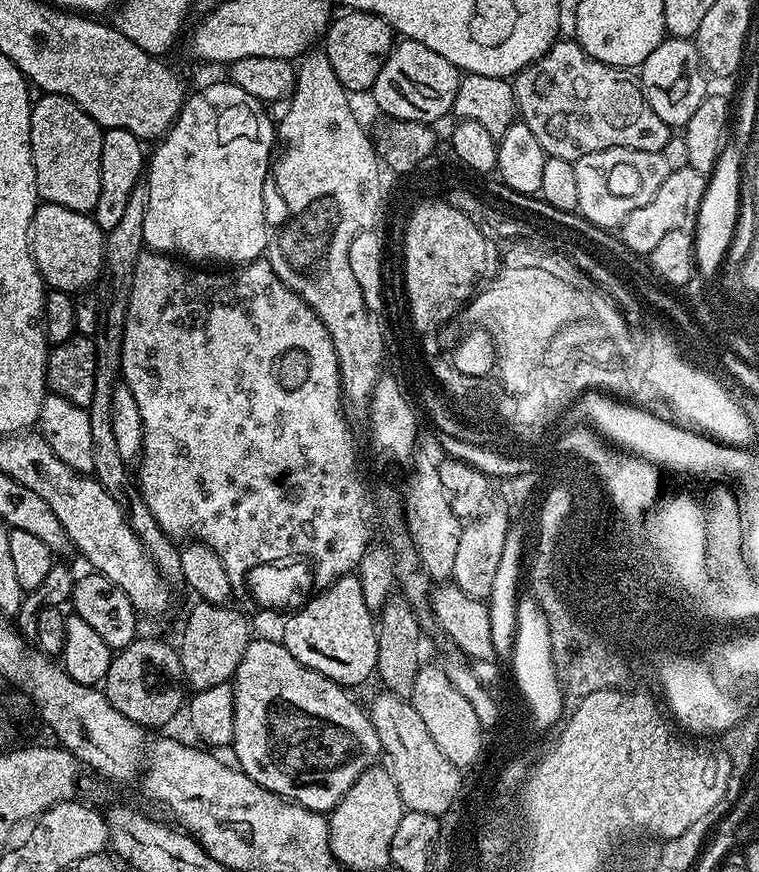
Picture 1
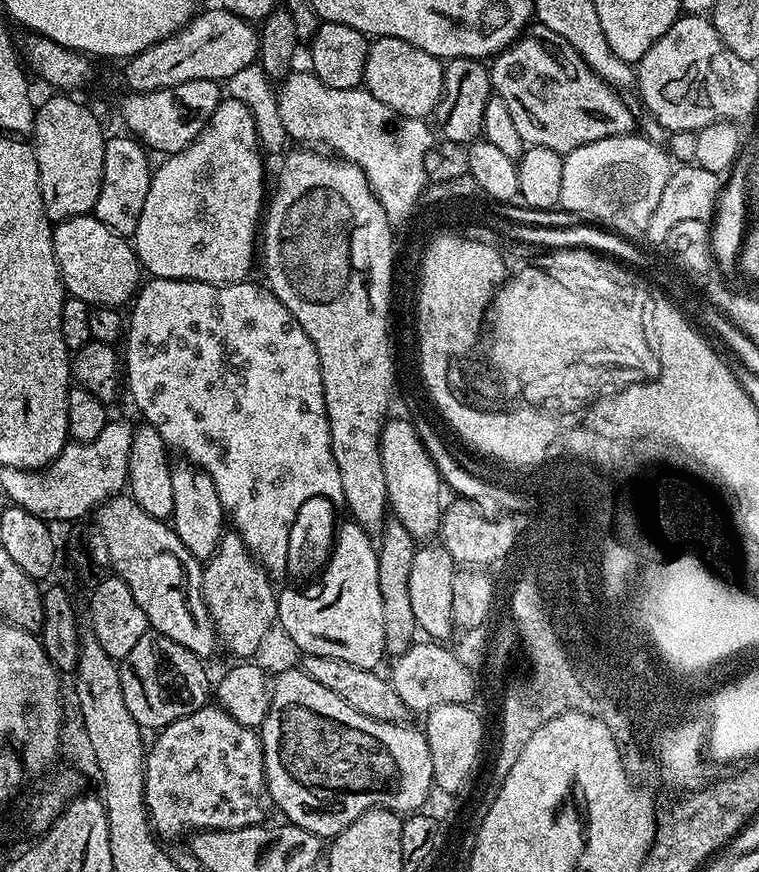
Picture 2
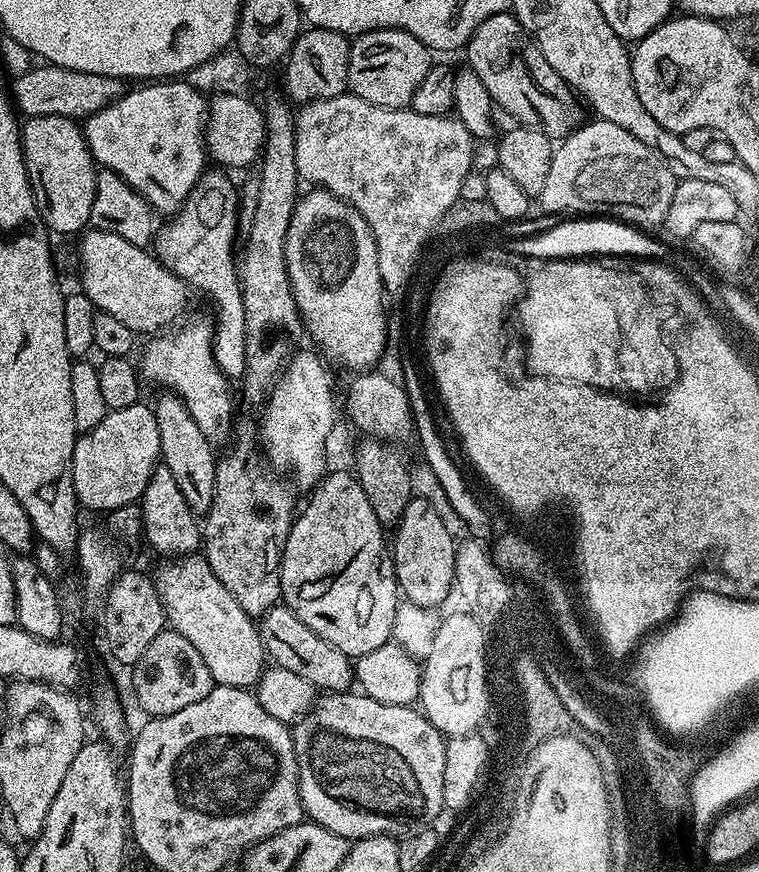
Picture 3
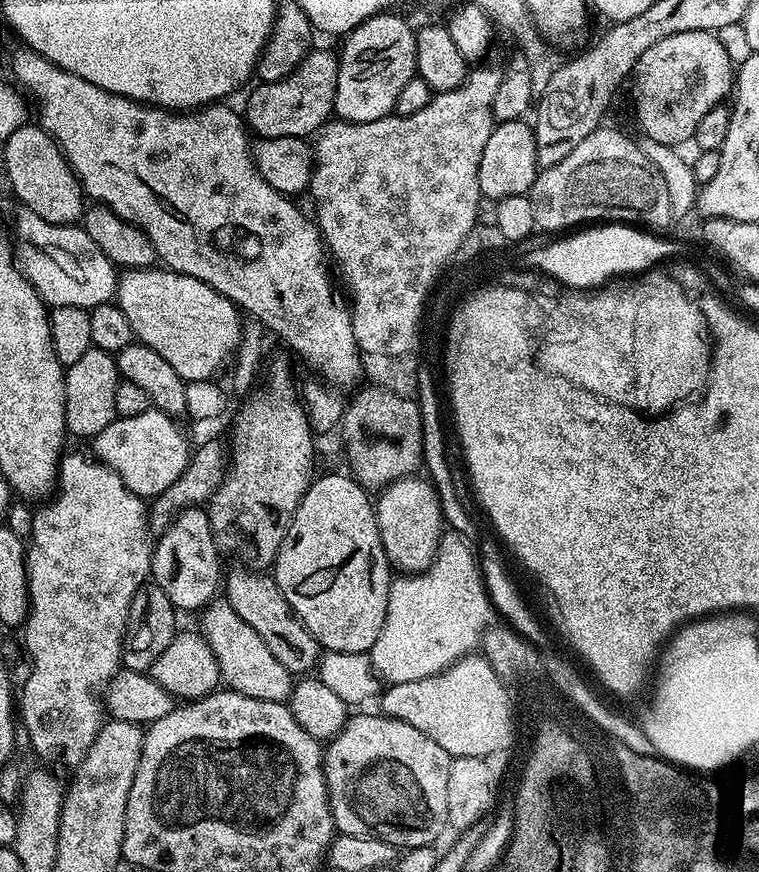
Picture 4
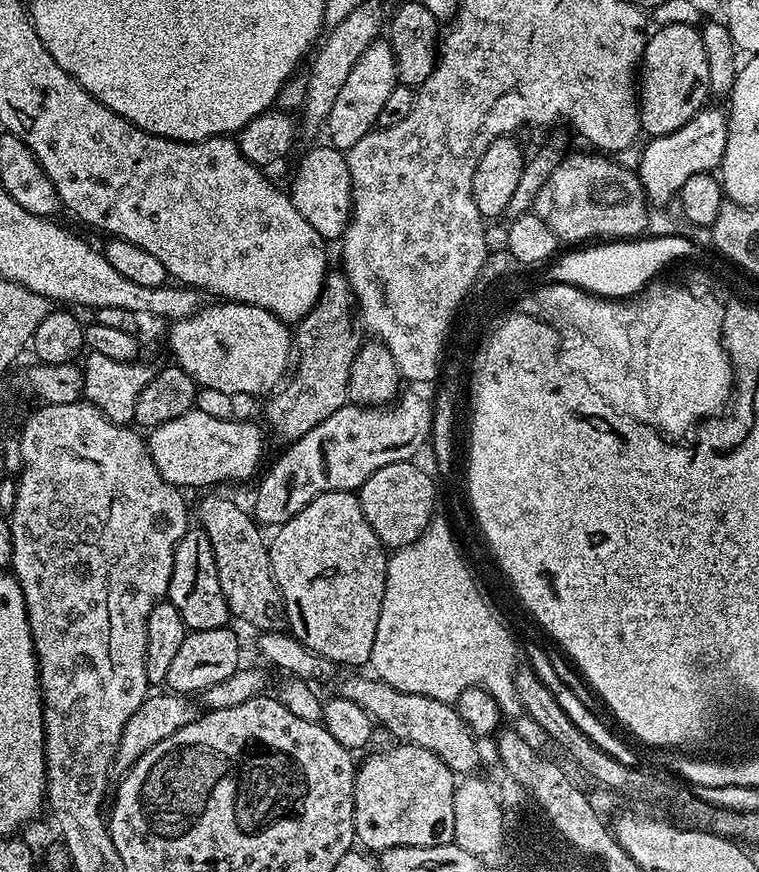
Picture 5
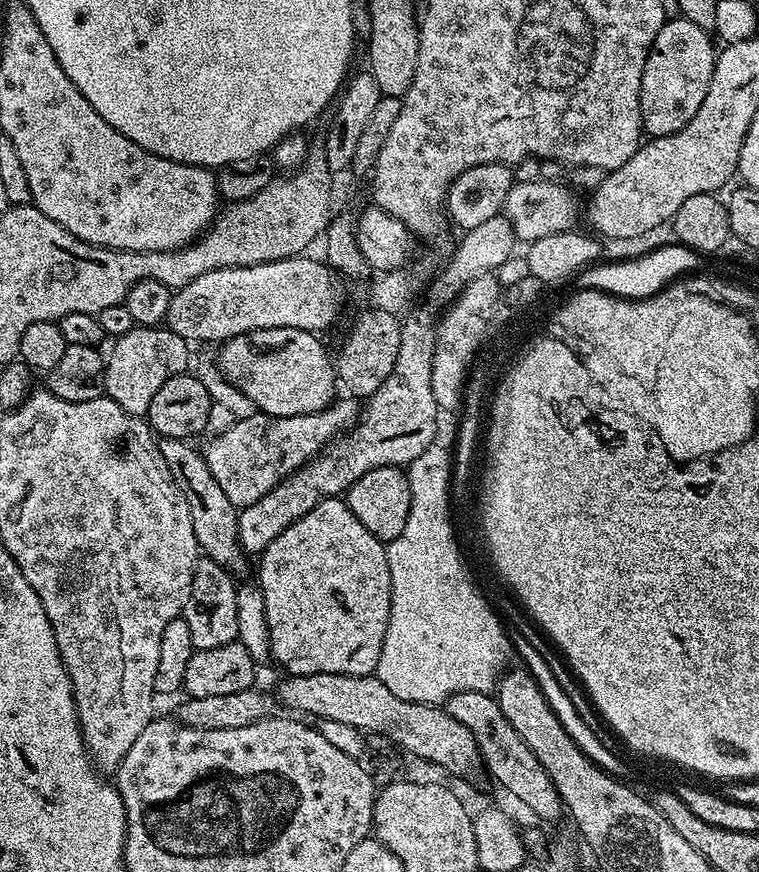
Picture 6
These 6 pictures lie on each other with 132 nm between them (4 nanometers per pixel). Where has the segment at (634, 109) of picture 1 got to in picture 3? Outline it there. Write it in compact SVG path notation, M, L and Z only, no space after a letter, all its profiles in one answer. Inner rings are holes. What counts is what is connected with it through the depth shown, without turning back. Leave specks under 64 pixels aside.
M511 11L499 12L482 22L468 39L467 67L482 80L489 96L520 126L539 126L549 138L563 138L581 123L580 108L572 101L573 89L546 62L542 50L531 39Z

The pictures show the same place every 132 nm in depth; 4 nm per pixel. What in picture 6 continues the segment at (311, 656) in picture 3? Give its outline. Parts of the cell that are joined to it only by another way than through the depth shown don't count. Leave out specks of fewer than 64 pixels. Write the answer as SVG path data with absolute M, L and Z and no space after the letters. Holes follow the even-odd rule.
M163 438L159 445L162 458L166 458L166 466L170 466L170 474L178 490L186 494L186 502L190 505L190 518L194 518L194 538L198 538L201 553L207 559L218 562L218 566L228 572L239 574L246 560L246 553L240 548L238 538L240 514L230 502L230 498L226 498L222 486L218 486L214 474L210 474L210 466L206 466L203 451L199 447L195 448L195 443L174 438Z

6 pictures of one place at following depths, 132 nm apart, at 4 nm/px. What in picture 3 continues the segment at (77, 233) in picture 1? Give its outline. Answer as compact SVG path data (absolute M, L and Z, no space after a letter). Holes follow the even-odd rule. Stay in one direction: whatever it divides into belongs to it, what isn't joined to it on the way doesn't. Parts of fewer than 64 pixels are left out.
M88 230L79 237L80 240L80 280L82 291L85 296L92 299L99 311L106 314L114 314L130 330L137 334L156 334L167 324L175 325L184 307L188 304L190 289L182 278L175 276L169 268L164 267L151 251L134 246L126 242L126 238L118 238L118 234L101 232L99 230Z

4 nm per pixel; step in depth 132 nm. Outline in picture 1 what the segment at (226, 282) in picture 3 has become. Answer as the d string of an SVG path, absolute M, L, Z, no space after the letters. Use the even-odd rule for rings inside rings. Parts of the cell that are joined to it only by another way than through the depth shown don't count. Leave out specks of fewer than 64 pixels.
M231 82L208 84L205 88L198 89L193 96L191 93L185 99L178 118L171 128L164 133L159 143L155 145L155 148L157 147L156 153L153 156L151 153L150 159L146 164L148 201L146 202L146 218L142 218L145 249L183 258L185 261L195 262L200 266L243 266L249 264L251 260L261 259L267 253L270 228L268 232L268 224L264 221L264 187L267 184L269 187L270 184L270 169L274 164L272 143L277 143L278 128L274 120L268 117L268 112L264 108L267 108L265 101L254 98L254 94L246 94L246 90L242 90L237 84Z

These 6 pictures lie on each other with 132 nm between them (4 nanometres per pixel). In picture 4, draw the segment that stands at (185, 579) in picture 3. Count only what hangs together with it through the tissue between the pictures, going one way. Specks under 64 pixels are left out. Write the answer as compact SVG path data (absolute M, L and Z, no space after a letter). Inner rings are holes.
M227 599L213 600L199 613L198 619L200 619L199 631L206 638L220 667L220 679L231 691L246 694L250 698L262 698L266 702L278 702L279 704L285 703L289 699L294 685L293 673L288 672L286 666L282 666L282 662L278 662L278 658L274 658L274 654L270 654L266 642L262 642L262 638L258 638L258 633L247 622L242 622L242 618L238 618L234 606L230 606Z

